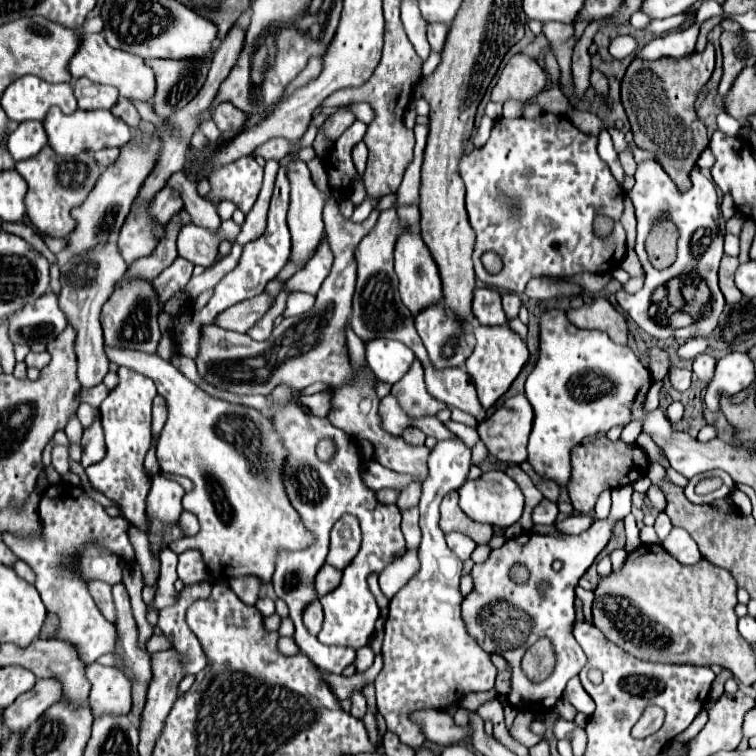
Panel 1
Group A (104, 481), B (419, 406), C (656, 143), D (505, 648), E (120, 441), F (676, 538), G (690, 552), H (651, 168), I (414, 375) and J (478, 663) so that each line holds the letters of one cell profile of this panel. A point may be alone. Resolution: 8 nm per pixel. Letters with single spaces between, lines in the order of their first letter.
A E
B I
C
D
F G
H
J

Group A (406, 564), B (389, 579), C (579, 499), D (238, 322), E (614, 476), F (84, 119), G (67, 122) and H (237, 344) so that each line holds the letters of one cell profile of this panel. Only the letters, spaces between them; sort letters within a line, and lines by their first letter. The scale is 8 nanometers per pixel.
A B
C E
D
F G
H

